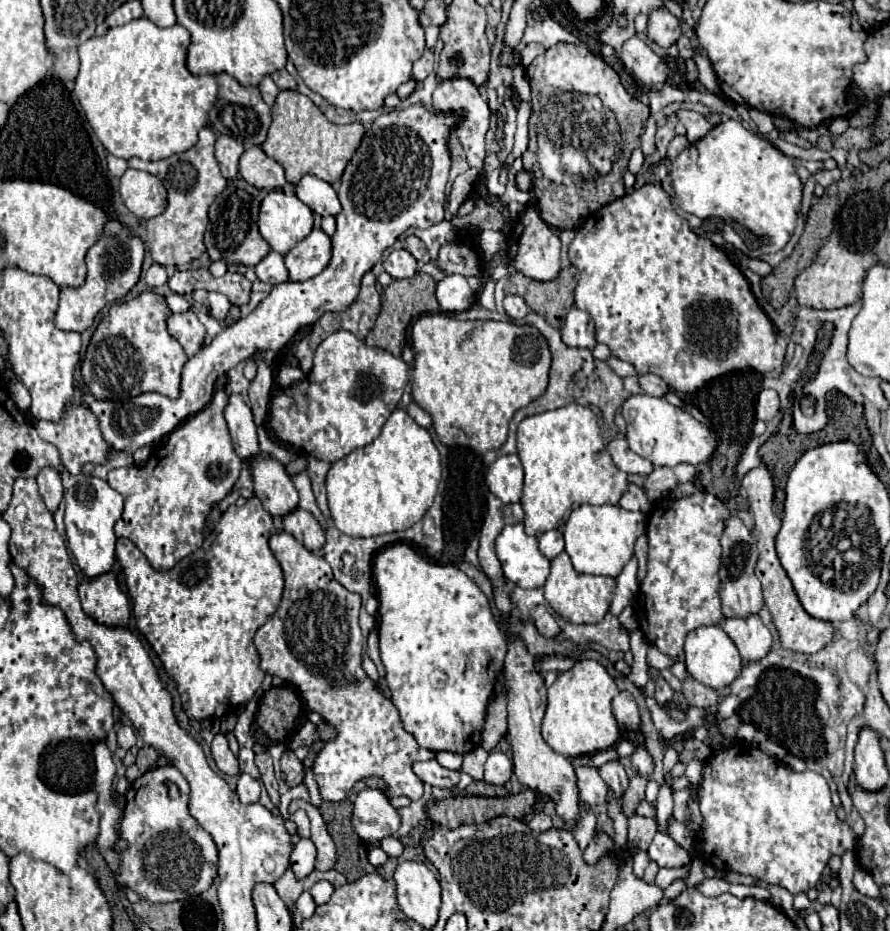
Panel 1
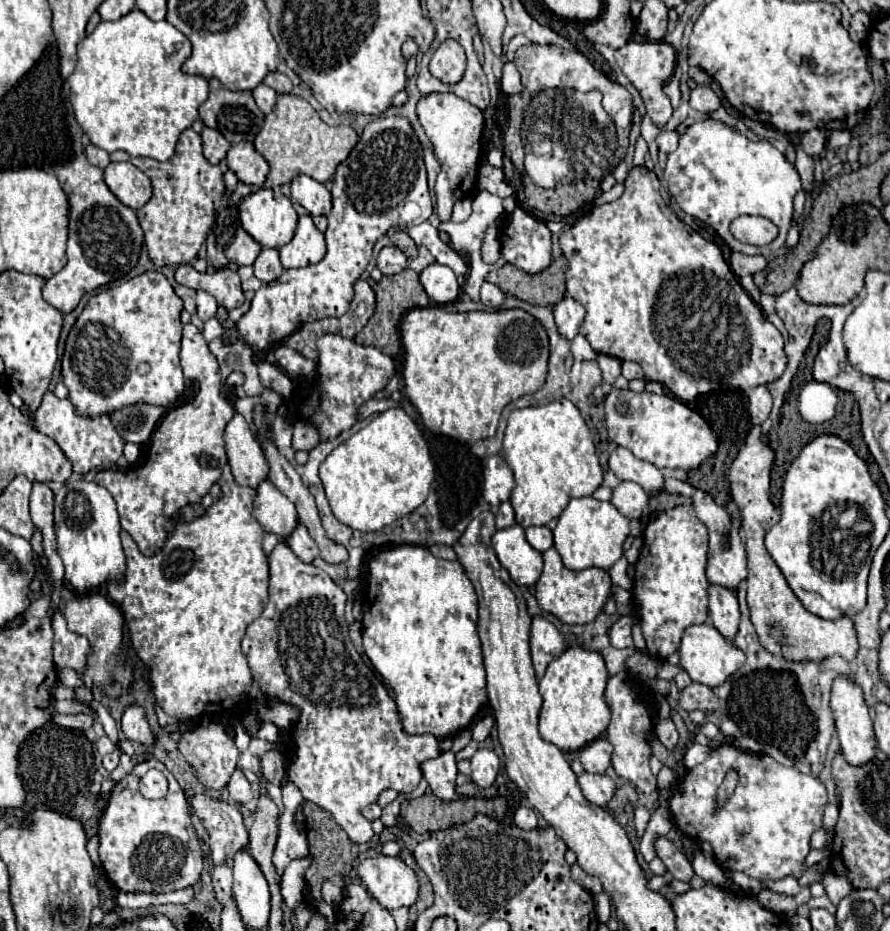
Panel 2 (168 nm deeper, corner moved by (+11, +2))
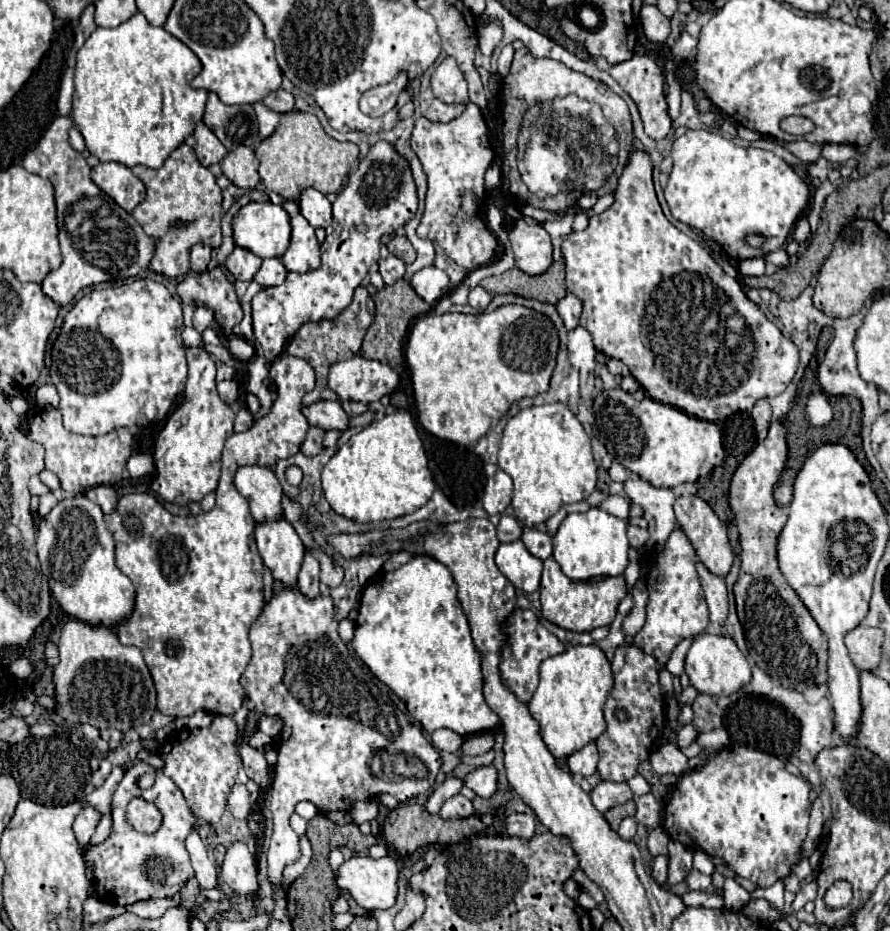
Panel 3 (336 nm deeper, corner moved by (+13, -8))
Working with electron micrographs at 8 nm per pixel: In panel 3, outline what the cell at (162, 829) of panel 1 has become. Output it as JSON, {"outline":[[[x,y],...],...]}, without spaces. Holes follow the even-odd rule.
{"outline":[[[138,762],[130,766],[124,772],[122,782],[118,784],[112,796],[112,820],[114,826],[110,836],[98,846],[88,844],[88,848],[84,850],[84,860],[90,862],[94,872],[94,888],[98,898],[108,904],[128,906],[148,898],[176,896],[182,890],[184,882],[190,876],[194,876],[184,840],[194,828],[198,828],[198,818],[190,812],[178,786],[168,776],[164,776],[162,770],[156,770],[146,762]],[[146,772],[154,772],[156,782],[152,788],[140,790],[136,786],[136,778],[138,774],[146,774]],[[136,796],[150,800],[160,808],[164,822],[156,834],[140,834],[126,822],[126,804]]]}

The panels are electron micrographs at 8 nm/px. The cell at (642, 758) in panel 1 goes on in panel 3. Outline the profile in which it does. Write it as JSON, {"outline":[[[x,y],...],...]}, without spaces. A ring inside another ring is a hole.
{"outline":[[[622,644],[616,650],[616,656],[612,660],[612,672],[614,672],[614,690],[610,692],[606,706],[604,706],[604,716],[606,716],[606,732],[596,738],[598,746],[598,774],[602,780],[610,782],[628,782],[632,776],[636,776],[636,768],[642,760],[648,760],[652,742],[658,736],[658,726],[656,726],[656,716],[662,708],[662,702],[656,698],[662,698],[660,692],[660,682],[658,682],[658,672],[664,666],[658,664],[654,666],[654,658],[642,652],[636,644]]]}

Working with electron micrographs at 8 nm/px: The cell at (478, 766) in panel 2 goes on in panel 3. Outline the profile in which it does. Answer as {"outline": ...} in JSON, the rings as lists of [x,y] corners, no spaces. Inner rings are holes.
{"outline":[[[482,766],[468,774],[464,782],[470,790],[474,790],[482,798],[490,798],[496,792],[496,768],[494,766]]]}

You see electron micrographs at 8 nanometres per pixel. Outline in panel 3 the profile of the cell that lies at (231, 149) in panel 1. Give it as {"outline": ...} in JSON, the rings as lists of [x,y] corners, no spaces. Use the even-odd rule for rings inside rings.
{"outline":[[[200,122],[194,130],[194,138],[196,138],[196,156],[204,166],[222,162],[222,158],[228,154],[228,150],[222,146],[222,142],[214,136],[214,132],[210,132],[210,128],[206,128],[204,122]]]}

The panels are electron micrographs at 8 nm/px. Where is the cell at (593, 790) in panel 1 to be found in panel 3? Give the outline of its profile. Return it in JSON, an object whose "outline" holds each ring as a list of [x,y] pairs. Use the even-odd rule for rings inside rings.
{"outline":[[[598,782],[598,786],[590,792],[590,798],[592,798],[592,804],[596,806],[596,810],[604,814],[612,806],[618,806],[618,804],[632,800],[634,794],[632,794],[632,790],[626,782],[622,782],[622,784],[618,784],[618,782]]]}

